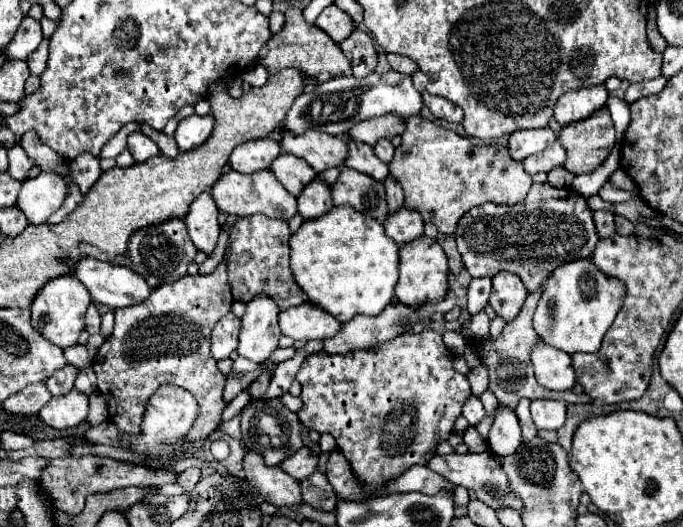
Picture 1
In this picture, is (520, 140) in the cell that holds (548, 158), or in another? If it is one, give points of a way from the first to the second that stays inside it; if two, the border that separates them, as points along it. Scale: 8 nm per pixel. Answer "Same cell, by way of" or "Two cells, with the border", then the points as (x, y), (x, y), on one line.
Two cells, with the border (523, 162), (527, 157), (540, 153), (558, 140)

